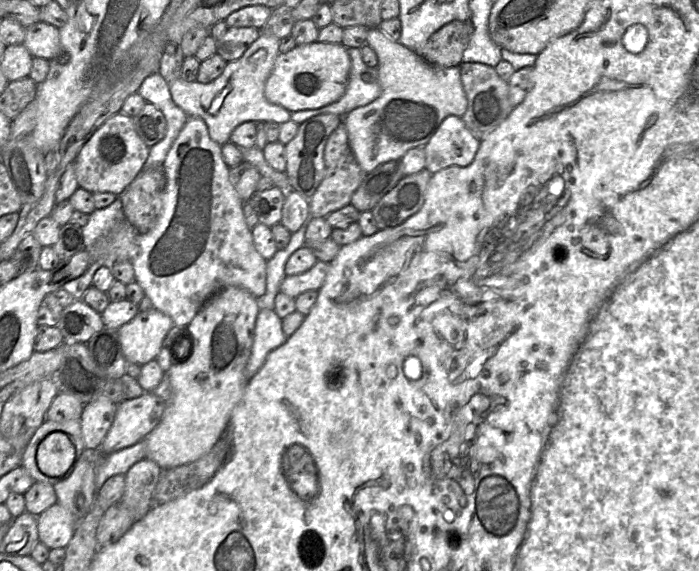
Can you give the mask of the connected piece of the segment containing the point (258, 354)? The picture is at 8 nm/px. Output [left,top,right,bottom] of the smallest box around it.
[245,309,286,381]

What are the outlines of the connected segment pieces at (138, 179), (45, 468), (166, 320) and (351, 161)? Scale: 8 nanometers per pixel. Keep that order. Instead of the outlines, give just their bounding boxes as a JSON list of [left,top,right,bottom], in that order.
[[119,167,166,234],[36,432,75,476],[117,308,173,365],[308,121,366,218]]

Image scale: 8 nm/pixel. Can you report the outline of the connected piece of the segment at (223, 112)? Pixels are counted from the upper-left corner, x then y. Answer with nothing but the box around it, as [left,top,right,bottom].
[168,34,291,145]

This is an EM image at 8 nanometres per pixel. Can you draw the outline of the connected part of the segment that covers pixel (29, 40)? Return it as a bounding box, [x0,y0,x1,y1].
[23,21,62,60]

